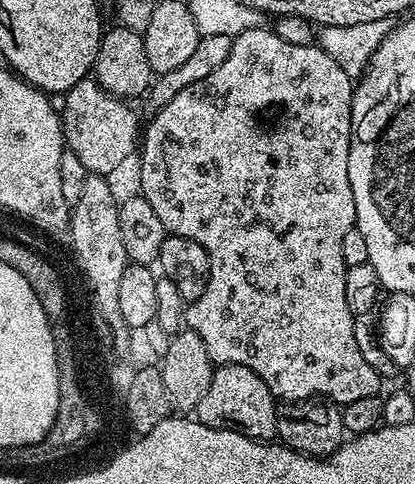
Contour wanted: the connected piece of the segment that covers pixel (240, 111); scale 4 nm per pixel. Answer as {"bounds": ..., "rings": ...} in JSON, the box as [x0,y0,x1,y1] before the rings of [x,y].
{"bounds":[139,26,383,405],"rings":[[[268,26],[255,29],[247,29],[247,33],[239,33],[233,36],[233,44],[231,45],[231,55],[227,57],[227,61],[223,61],[223,65],[219,65],[219,69],[215,69],[215,73],[211,73],[208,77],[203,77],[203,81],[195,81],[195,85],[187,85],[187,89],[179,89],[179,93],[175,93],[175,97],[171,97],[171,101],[167,101],[167,105],[163,105],[163,109],[159,109],[152,116],[153,120],[149,123],[149,128],[144,128],[143,138],[139,143],[139,155],[141,151],[141,187],[140,194],[145,196],[145,199],[151,205],[151,209],[155,209],[155,214],[158,215],[159,221],[163,221],[166,232],[179,237],[187,237],[191,241],[199,241],[199,245],[203,245],[203,249],[207,249],[207,257],[211,261],[211,273],[207,277],[207,289],[203,289],[203,297],[199,297],[193,303],[188,304],[185,309],[185,323],[188,330],[197,331],[199,337],[203,337],[203,345],[207,345],[207,353],[213,358],[214,364],[220,365],[223,363],[234,363],[235,365],[247,365],[247,369],[251,369],[255,373],[259,373],[259,377],[263,377],[263,381],[267,385],[267,389],[271,389],[274,397],[281,401],[297,400],[305,401],[310,397],[320,397],[322,400],[338,405],[344,405],[351,401],[360,401],[363,397],[371,397],[378,394],[382,389],[383,380],[379,373],[375,373],[375,369],[371,369],[371,365],[367,365],[367,361],[363,357],[363,353],[359,353],[359,344],[355,341],[355,325],[353,324],[355,316],[351,313],[351,309],[347,309],[347,292],[343,286],[345,280],[345,262],[343,261],[343,237],[347,234],[347,229],[355,226],[357,218],[355,217],[355,197],[351,193],[351,177],[347,177],[347,157],[349,156],[349,142],[353,134],[351,133],[351,101],[353,100],[353,89],[355,86],[354,80],[349,79],[347,73],[343,71],[332,57],[317,45],[308,47],[305,43],[292,43],[289,39],[284,39],[281,35],[276,35],[275,32],[269,31]]]}

